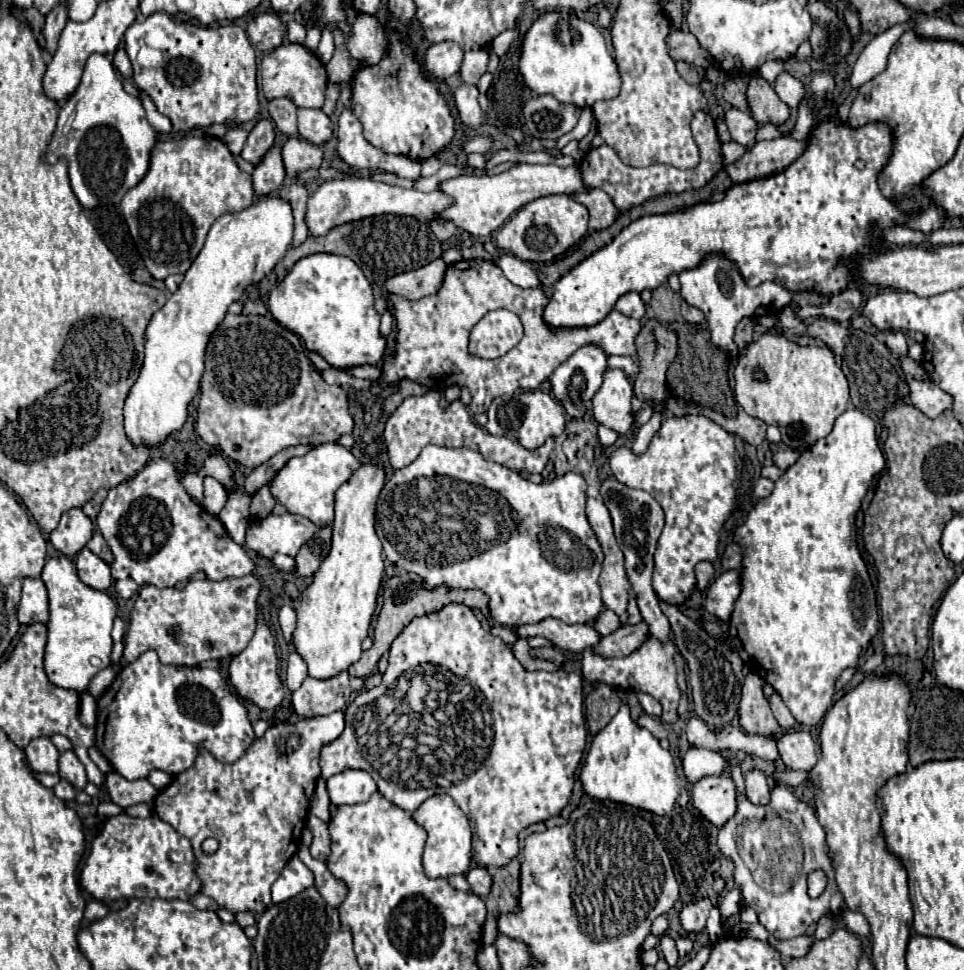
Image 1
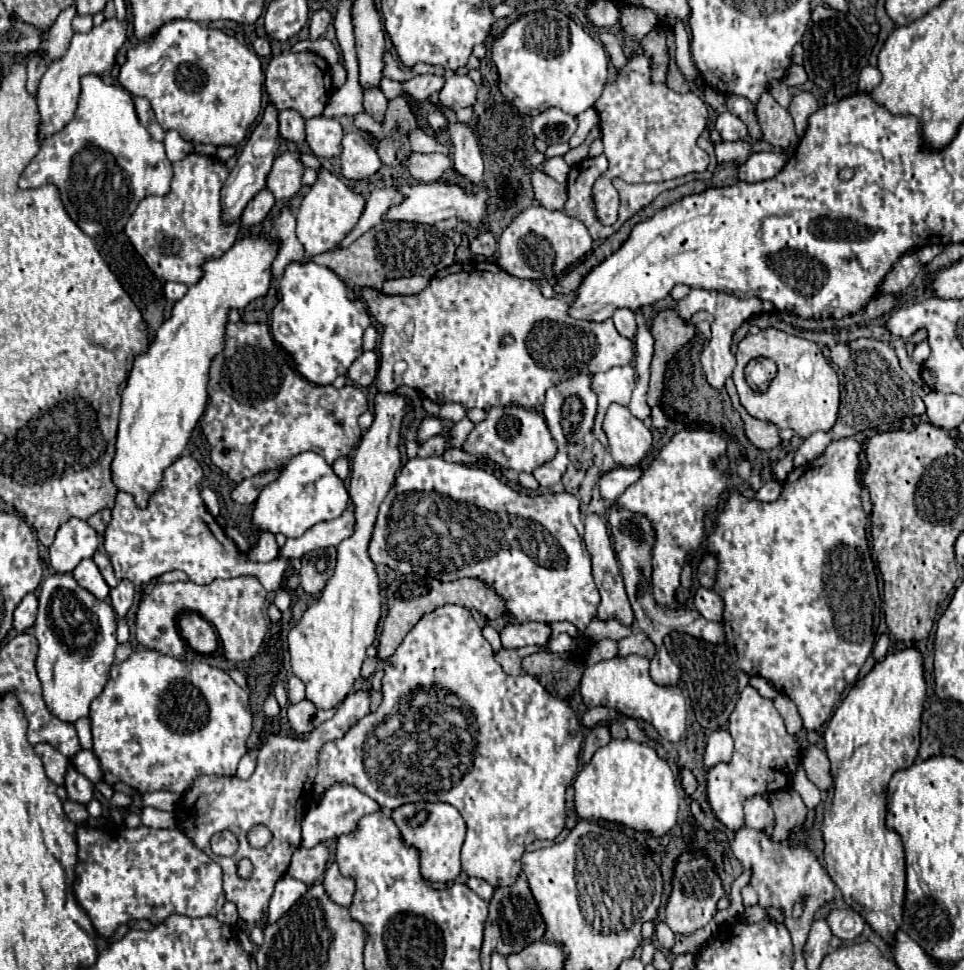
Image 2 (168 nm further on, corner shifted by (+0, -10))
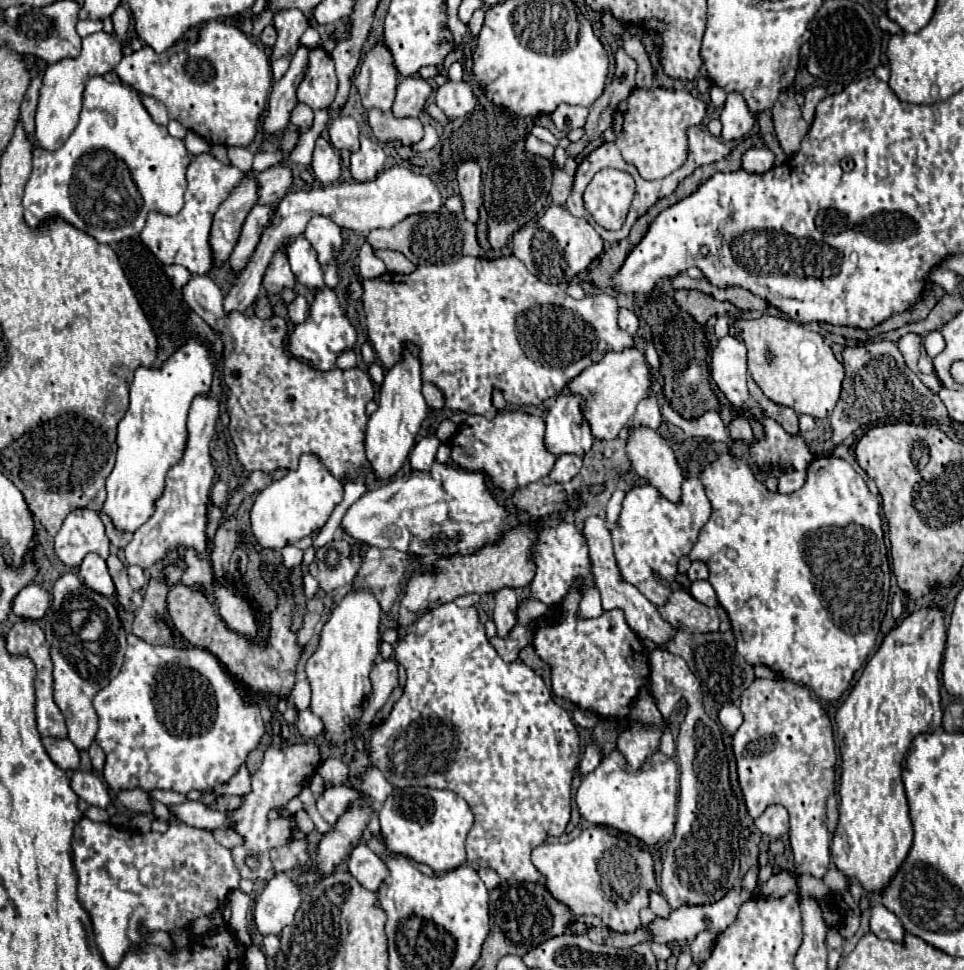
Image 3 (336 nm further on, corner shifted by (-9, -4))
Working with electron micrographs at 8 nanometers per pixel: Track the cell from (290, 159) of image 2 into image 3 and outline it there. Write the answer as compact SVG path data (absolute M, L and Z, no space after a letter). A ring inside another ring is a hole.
M272 165L258 175L258 205L276 205L292 185L292 171L288 165Z

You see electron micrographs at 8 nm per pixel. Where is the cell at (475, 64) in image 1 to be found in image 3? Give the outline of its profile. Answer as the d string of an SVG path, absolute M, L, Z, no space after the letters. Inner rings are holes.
M446 81L446 85L438 87L438 91L436 91L436 105L440 107L440 111L450 121L464 117L476 105L476 95L474 95L472 83L468 83L468 81L460 81L460 83Z

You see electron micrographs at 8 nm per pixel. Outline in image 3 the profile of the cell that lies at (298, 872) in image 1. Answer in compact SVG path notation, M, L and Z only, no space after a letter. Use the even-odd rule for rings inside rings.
M276 873L256 899L254 923L258 933L280 935L282 929L294 921L300 901L298 885L286 873Z

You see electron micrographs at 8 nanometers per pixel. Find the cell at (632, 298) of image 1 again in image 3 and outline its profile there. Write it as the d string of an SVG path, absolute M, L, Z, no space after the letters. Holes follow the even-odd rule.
M620 309L618 325L620 325L620 327L626 331L626 333L634 335L634 333L638 331L638 317L636 317L632 311L628 311L628 309Z

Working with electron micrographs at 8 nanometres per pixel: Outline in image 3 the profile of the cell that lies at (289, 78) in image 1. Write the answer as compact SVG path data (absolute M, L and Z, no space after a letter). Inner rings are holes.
M312 49L308 57L308 71L304 81L298 87L298 101L306 103L310 109L326 109L330 101L334 101L334 93L338 87L334 61L324 49Z

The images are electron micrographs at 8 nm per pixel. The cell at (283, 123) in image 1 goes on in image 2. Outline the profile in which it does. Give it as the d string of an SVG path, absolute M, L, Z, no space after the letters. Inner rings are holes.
M285 109L279 113L279 133L287 141L301 143L305 141L305 121L297 115L297 111Z

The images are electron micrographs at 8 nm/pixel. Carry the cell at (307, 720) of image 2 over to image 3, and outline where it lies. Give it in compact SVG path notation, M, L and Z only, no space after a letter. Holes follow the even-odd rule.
M310 709L298 713L298 721L296 727L300 731L300 735L304 739L316 739L322 735L322 721L318 721L318 717L314 717L314 713L310 713Z

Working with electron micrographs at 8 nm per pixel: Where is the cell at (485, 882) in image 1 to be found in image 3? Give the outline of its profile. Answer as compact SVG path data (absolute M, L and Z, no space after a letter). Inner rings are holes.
M480 869L478 875L480 875L480 879L484 881L484 885L486 885L488 891L492 891L492 889L500 883L500 877L498 877L498 873L496 873L494 869Z

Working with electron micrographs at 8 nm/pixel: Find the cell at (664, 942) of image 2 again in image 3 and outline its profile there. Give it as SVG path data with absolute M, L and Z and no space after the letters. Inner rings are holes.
M658 891L648 893L648 899L650 899L650 909L652 909L656 915L666 917L666 913L670 913L670 905L666 903L666 899L664 899Z

